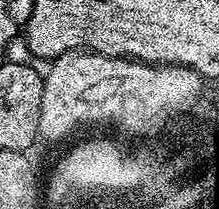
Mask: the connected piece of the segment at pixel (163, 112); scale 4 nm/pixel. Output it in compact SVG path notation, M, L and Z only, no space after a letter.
M83 50L64 52L48 65L49 73L43 76L43 110L39 114L37 135L60 140L66 138L80 125L84 130L91 128L113 128L126 132L129 136L149 136L161 127L168 125L169 112L185 108L193 96L197 96L197 79L202 77L193 68L182 68L167 64L145 64L136 58L123 56L104 56L101 53L89 53Z

